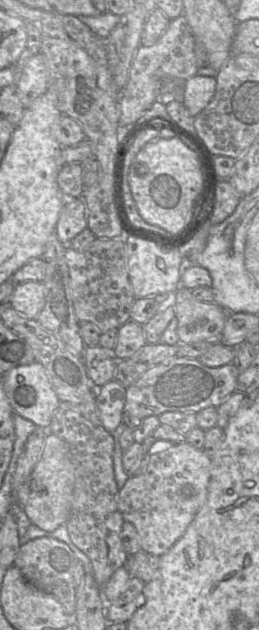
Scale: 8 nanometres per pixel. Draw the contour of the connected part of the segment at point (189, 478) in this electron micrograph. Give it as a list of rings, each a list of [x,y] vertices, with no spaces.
[[[167,441],[157,442],[152,447],[145,472],[130,476],[117,495],[118,509],[124,521],[132,523],[136,528],[142,550],[162,556],[183,536],[207,501],[210,479],[211,459],[203,450],[188,443],[172,444]]]

